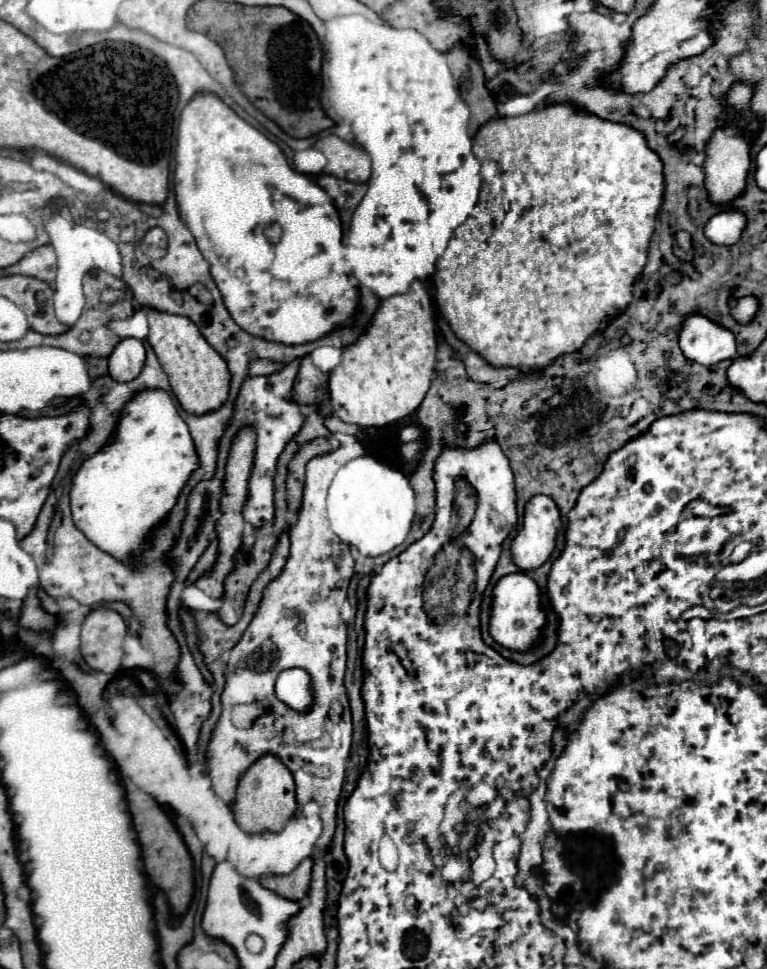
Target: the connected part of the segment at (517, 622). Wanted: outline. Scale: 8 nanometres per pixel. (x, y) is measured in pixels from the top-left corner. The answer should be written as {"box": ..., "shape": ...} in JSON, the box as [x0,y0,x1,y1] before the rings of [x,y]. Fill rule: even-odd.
{"box":[489,572,547,652],"shape":[[[523,572],[503,576],[493,592],[493,610],[489,620],[489,632],[493,640],[497,640],[501,646],[515,650],[515,652],[527,652],[543,642],[541,630],[547,624],[547,612],[543,608],[541,590],[533,578],[529,578]]]}

